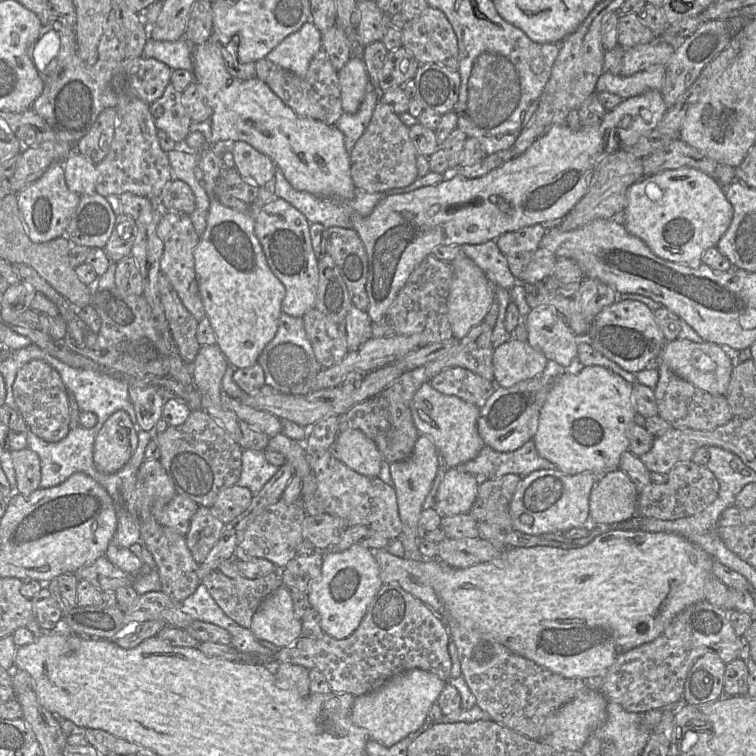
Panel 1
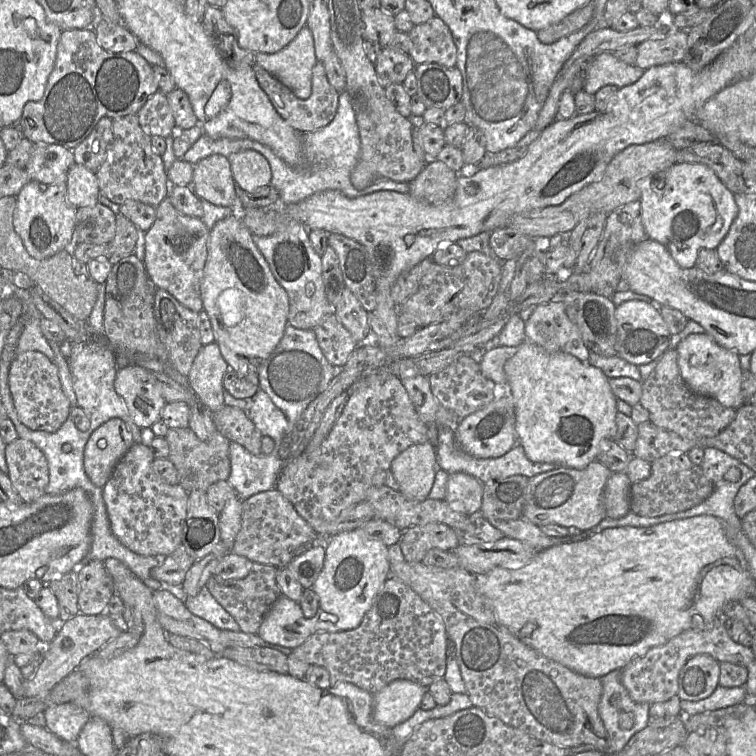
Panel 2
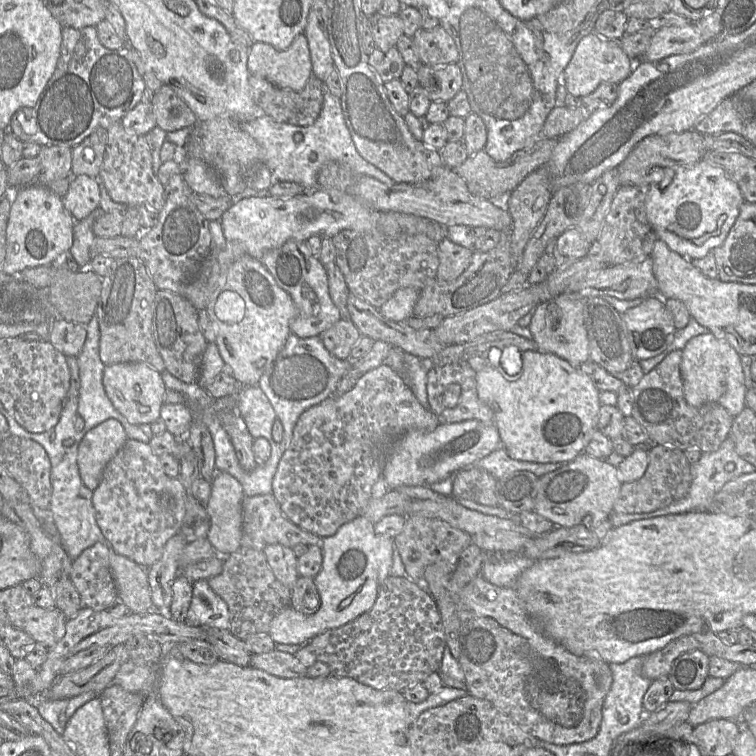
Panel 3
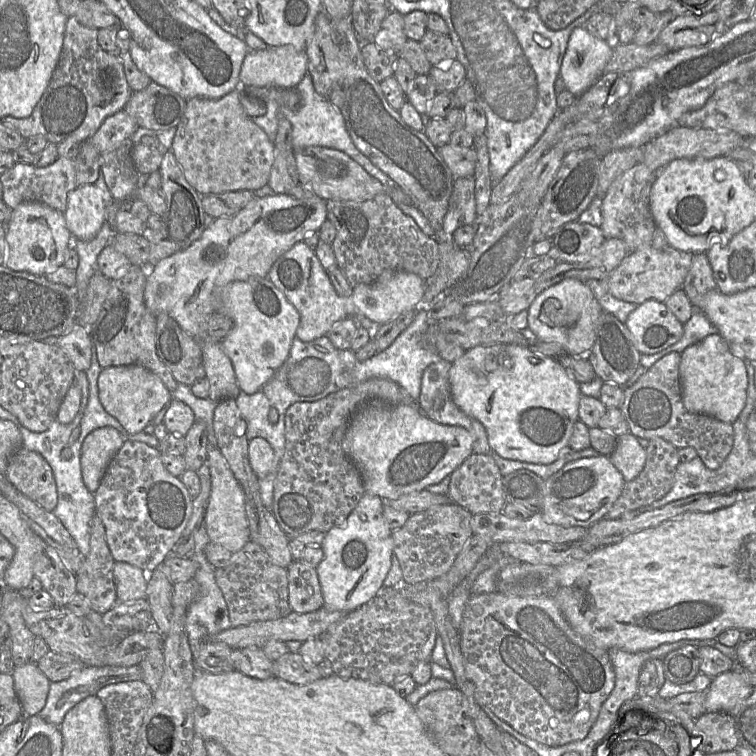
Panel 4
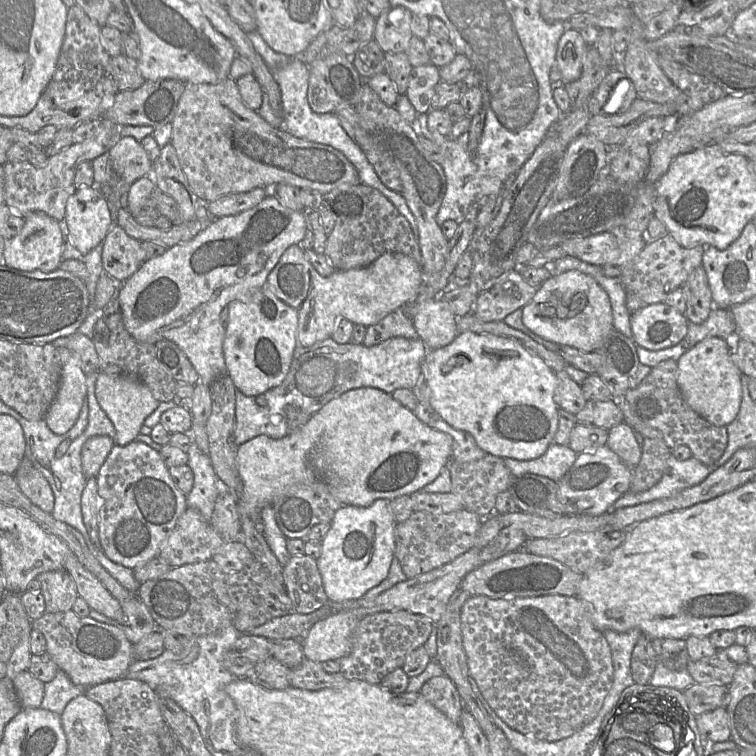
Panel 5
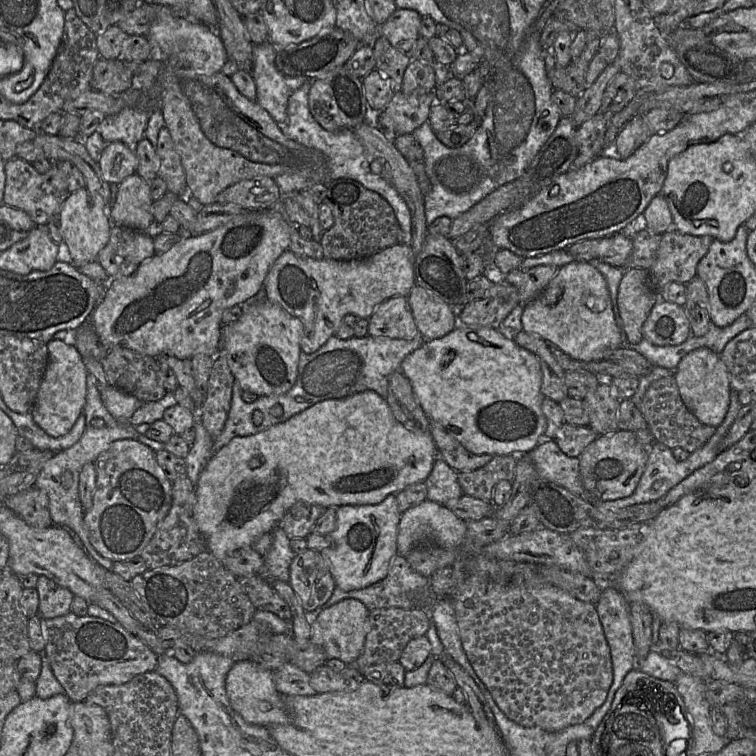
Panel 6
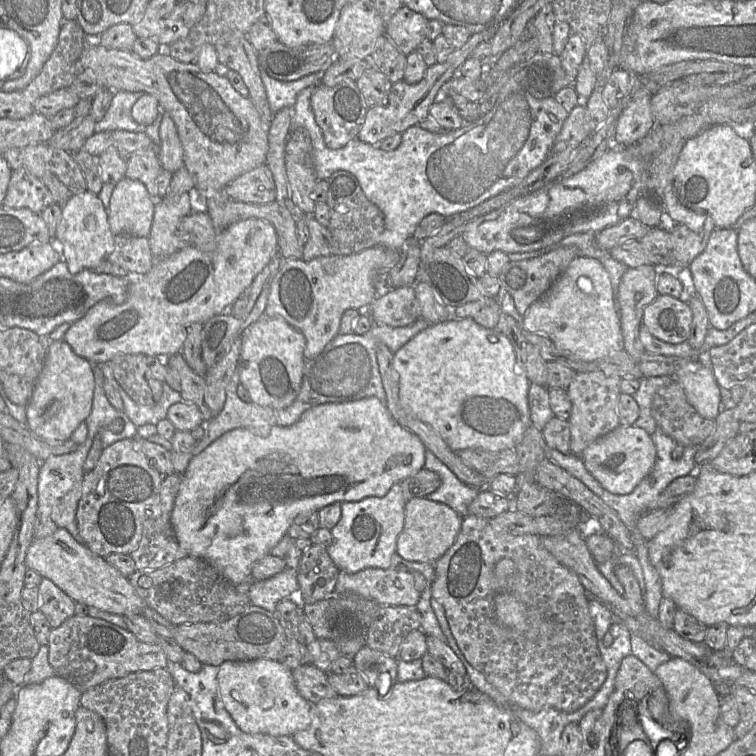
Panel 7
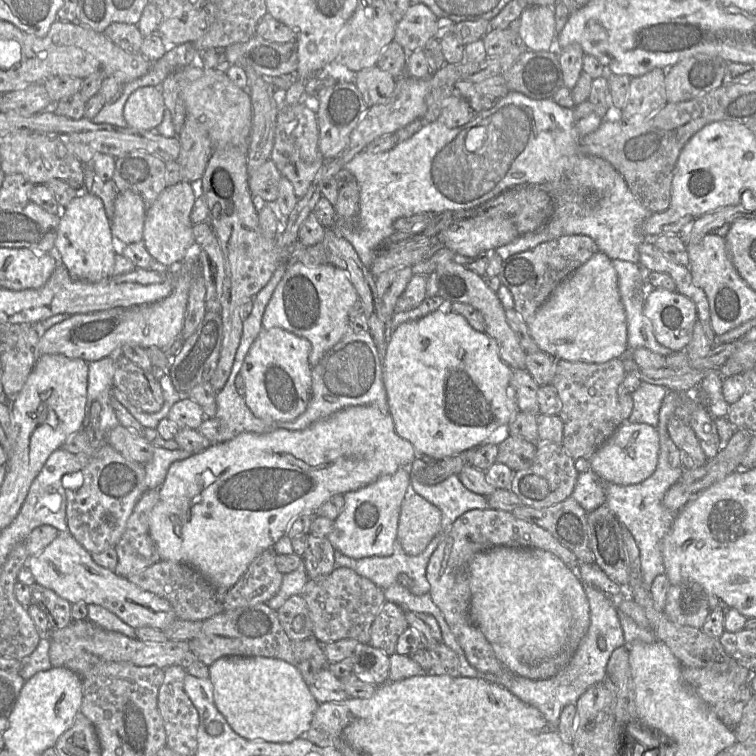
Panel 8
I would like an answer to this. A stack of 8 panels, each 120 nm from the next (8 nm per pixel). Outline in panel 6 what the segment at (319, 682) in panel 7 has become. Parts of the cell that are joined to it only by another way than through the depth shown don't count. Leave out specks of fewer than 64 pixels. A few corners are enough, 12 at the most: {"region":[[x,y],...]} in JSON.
{"region":[[291,662],[273,671],[282,695],[313,696],[310,674]]}

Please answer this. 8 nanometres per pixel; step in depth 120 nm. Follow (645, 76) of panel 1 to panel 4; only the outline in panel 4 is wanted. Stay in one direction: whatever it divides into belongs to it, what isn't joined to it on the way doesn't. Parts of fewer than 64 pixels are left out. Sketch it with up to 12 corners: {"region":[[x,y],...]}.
{"region":[[575,28],[560,76],[576,97],[604,73],[613,43]]}

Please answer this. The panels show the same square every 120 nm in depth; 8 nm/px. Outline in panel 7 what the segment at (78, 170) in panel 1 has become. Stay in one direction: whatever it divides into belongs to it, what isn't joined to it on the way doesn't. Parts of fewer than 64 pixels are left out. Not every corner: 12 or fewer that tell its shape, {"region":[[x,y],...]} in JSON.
{"region":[[96,194],[63,203],[54,243],[72,274],[114,246]]}

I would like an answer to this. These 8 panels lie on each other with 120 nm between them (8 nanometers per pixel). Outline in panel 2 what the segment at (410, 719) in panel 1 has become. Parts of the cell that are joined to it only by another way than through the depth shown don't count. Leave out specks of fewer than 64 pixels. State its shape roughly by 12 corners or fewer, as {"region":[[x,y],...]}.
{"region":[[397,679],[373,694],[373,720],[388,728],[420,708],[427,687]]}

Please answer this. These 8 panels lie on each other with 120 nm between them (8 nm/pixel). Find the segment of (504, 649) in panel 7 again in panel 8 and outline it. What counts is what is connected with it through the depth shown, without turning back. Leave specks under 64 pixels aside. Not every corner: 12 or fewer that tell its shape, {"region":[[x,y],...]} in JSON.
{"region":[[511,512],[458,517],[427,565],[429,594],[468,662],[502,674],[469,619],[468,564],[498,547],[553,553],[579,578],[577,557]]}

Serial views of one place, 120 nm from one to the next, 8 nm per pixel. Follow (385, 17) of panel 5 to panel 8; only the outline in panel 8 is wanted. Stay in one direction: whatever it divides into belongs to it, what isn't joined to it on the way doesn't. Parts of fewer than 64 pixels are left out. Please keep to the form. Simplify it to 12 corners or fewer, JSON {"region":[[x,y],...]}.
{"region":[[412,3],[397,22],[394,41],[408,53],[435,38],[438,17]]}

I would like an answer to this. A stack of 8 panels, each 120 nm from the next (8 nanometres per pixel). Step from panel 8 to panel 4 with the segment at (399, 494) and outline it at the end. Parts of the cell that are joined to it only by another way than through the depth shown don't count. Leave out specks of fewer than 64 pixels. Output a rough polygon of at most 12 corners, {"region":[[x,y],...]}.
{"region":[[365,493],[325,533],[325,609],[354,611],[383,586],[393,531]]}

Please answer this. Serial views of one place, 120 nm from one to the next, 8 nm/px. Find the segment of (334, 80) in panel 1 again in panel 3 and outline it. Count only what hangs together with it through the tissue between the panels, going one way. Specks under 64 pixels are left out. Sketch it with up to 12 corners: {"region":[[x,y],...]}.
{"region":[[313,74],[300,92],[251,75],[253,101],[277,122],[310,126],[327,91]]}

